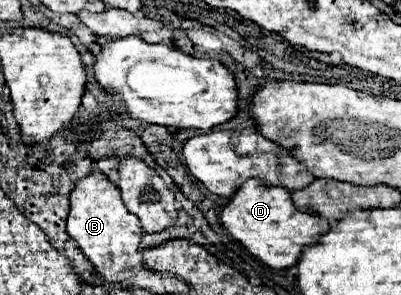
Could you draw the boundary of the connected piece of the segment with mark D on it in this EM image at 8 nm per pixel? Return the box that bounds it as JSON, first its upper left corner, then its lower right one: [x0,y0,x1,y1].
[222,179,328,269]

